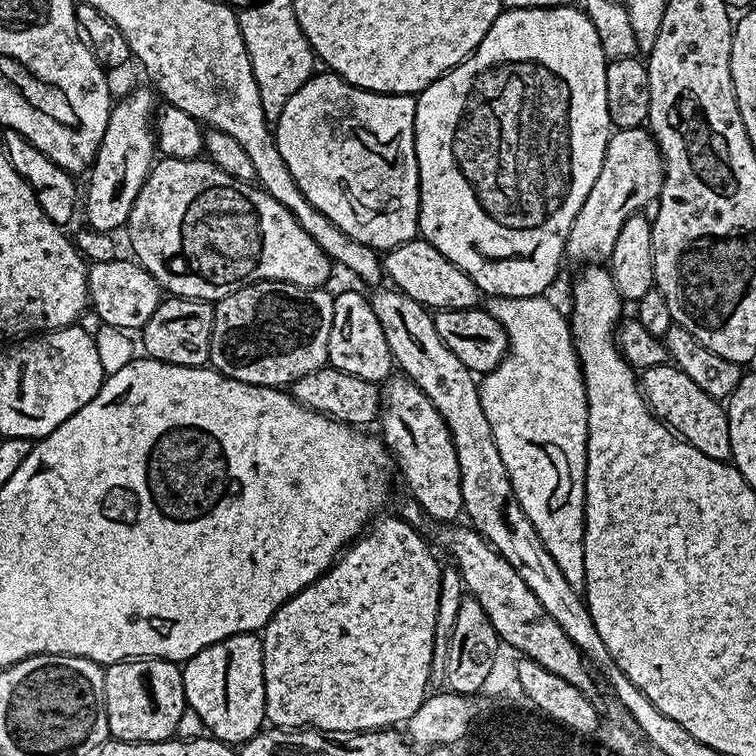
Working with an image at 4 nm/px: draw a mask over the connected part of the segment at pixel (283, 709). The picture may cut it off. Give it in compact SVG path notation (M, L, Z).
M381 515L355 542L344 549L336 563L319 576L313 584L294 594L279 608L272 620L262 630L264 645L264 685L266 686L266 706L264 714L269 725L278 728L306 728L319 730L325 734L351 734L353 732L374 732L388 730L392 724L403 725L418 710L430 685L431 651L434 647L434 626L438 611L441 561L436 561L428 544L419 536L413 525L401 520L399 515Z

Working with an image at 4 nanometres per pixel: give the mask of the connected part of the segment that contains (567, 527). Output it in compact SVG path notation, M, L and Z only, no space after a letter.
M547 295L523 296L488 296L486 311L492 315L498 323L504 327L508 335L508 353L500 361L500 365L494 371L487 373L479 381L480 401L482 410L486 410L486 422L490 422L490 430L494 434L494 446L498 446L498 454L502 454L502 462L506 462L506 474L512 483L514 494L534 530L538 530L538 538L550 550L550 558L558 562L558 570L566 574L566 582L577 590L583 589L584 575L586 574L586 562L584 561L584 475L586 474L586 458L588 457L588 403L586 402L586 390L584 378L580 375L580 359L576 357L576 344L572 340L572 330L569 317L563 316L556 309L555 304Z

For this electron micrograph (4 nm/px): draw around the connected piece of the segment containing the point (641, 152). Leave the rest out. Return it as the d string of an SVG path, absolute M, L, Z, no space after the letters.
M647 127L634 129L617 128L609 135L606 154L602 158L602 170L582 202L582 210L570 226L566 245L566 256L584 262L604 262L614 250L618 230L632 216L637 215L648 203L655 201L664 185L664 156L656 145L655 138Z

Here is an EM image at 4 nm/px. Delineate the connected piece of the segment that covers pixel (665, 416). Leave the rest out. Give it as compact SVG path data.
M671 362L643 369L638 383L653 416L664 421L677 436L690 442L694 450L702 450L706 458L731 461L728 413L721 401L710 398L710 394L706 394L702 386L695 384L688 375L682 374L682 370Z

